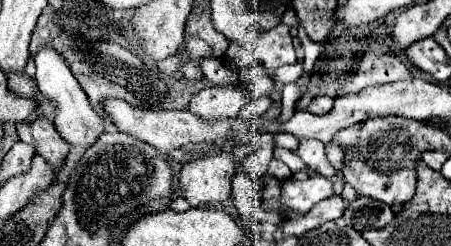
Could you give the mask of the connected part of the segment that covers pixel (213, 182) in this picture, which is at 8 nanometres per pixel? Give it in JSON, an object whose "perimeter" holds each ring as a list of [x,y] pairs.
{"perimeter":[[[232,152],[212,154],[190,164],[180,172],[182,194],[192,208],[214,206],[230,196],[230,180],[236,174],[236,156]]]}

